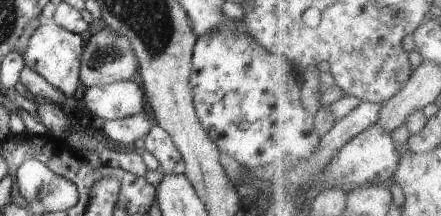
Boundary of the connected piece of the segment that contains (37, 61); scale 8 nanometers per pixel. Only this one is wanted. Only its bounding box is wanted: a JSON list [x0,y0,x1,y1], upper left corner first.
[23,21,85,96]

